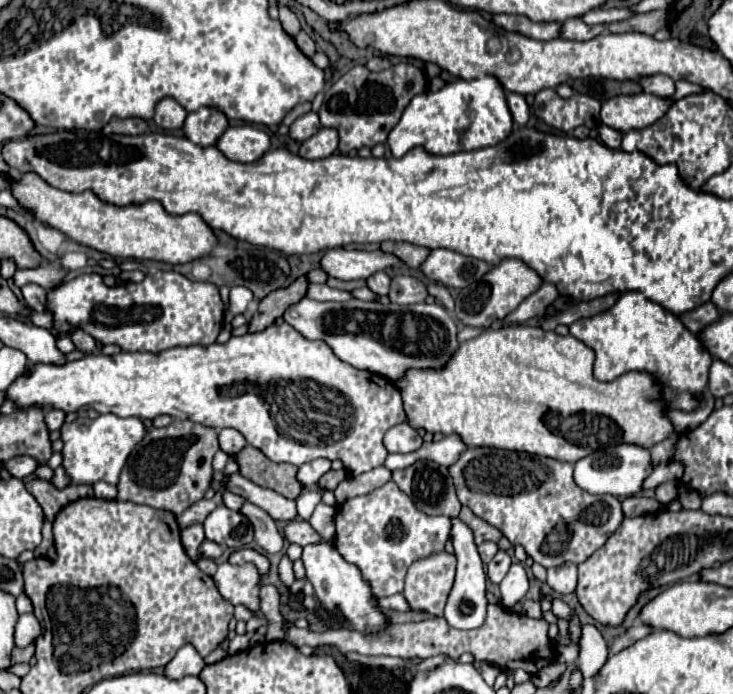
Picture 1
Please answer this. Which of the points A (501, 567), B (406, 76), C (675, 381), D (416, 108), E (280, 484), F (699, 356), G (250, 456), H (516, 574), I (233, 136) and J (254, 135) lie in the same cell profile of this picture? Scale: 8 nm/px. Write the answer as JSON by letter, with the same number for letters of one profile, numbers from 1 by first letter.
{"A":1,"B":2,"C":3,"D":4,"E":5,"F":3,"G":5,"H":6,"I":7,"J":7}

